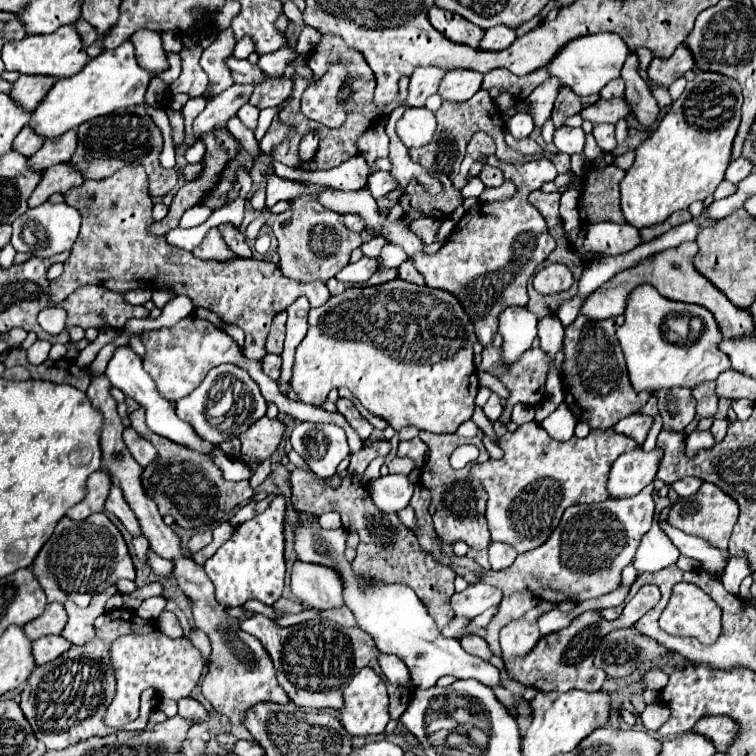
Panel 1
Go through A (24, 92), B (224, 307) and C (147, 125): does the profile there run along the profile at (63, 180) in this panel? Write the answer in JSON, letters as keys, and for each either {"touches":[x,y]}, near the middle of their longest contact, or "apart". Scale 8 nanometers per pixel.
{"A":"apart","B":{"touches":[75,186]},"C":{"touches":[77,170]}}

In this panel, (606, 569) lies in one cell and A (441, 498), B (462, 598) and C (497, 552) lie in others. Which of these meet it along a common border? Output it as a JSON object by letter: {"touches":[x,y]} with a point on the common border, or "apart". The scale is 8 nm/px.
{"A":{"touches":[444,540]},"B":{"touches":[493,586]},"C":{"touches":[507,566]}}

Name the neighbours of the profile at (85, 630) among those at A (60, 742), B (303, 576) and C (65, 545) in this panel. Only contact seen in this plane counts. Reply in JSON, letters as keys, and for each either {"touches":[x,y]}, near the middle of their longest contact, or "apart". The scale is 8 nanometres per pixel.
{"A":{"touches":[95,631]},"B":"apart","C":{"touches":[90,599]}}

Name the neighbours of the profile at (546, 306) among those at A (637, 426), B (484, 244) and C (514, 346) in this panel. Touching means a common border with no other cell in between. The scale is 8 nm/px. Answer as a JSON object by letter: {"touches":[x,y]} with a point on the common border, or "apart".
{"A":"apart","B":{"touches":[526,289]},"C":{"touches":[532,312]}}

